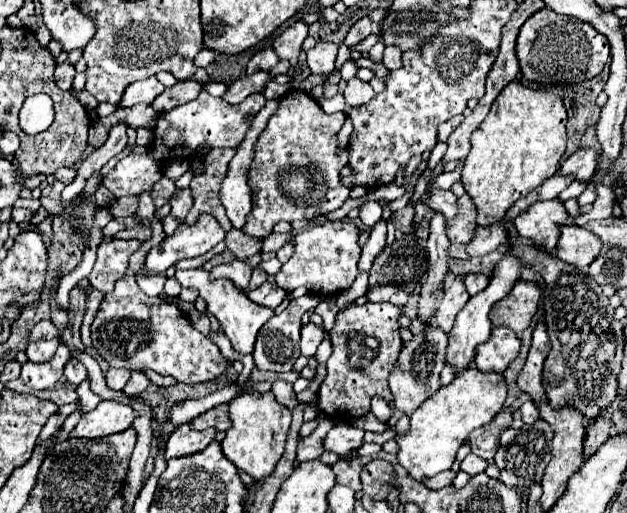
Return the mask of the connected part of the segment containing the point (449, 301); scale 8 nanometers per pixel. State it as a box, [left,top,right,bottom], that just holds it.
[436,281,470,335]

